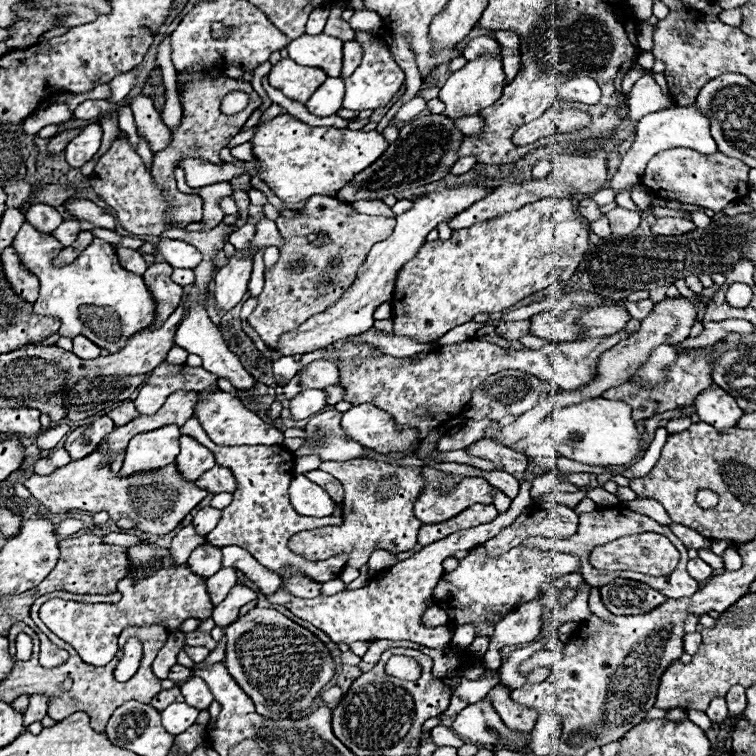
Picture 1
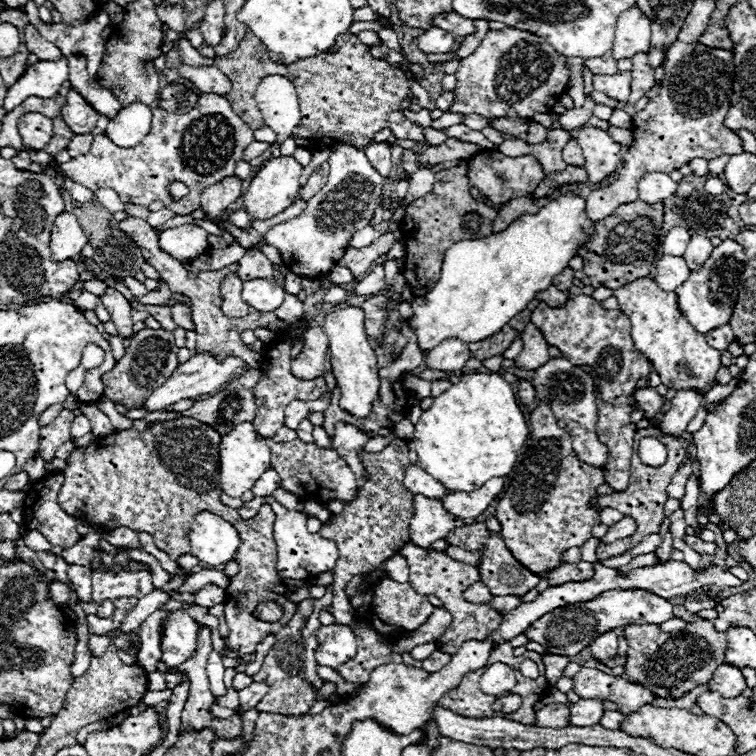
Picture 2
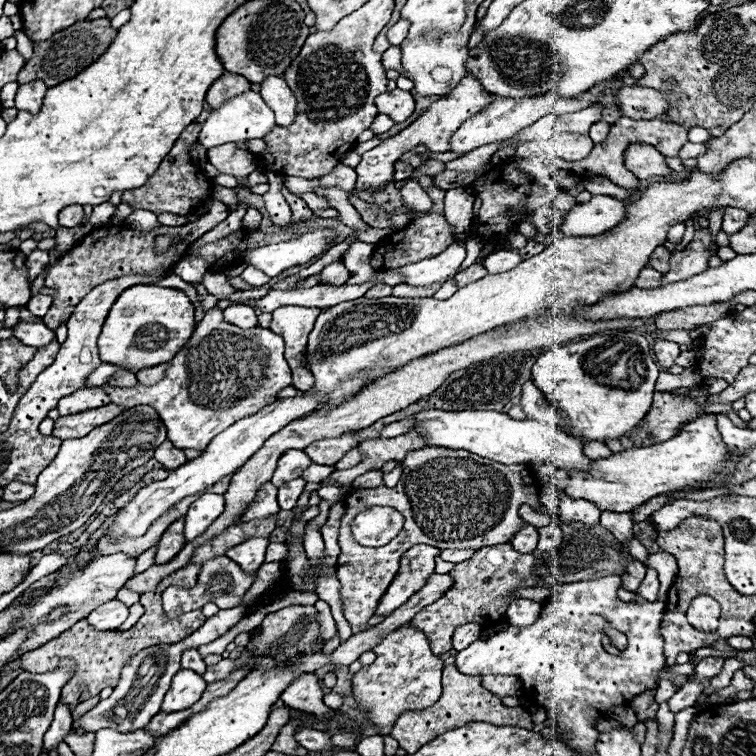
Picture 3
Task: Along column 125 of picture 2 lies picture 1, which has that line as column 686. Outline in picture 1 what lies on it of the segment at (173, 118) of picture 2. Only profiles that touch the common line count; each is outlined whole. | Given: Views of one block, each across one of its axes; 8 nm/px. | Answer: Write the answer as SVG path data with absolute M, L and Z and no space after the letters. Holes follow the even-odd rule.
M670 148L658 152L642 176L642 184L662 198L678 198L686 204L696 204L722 212L730 202L740 200L748 194L748 166L740 160L730 160L724 154L704 156L688 148Z

